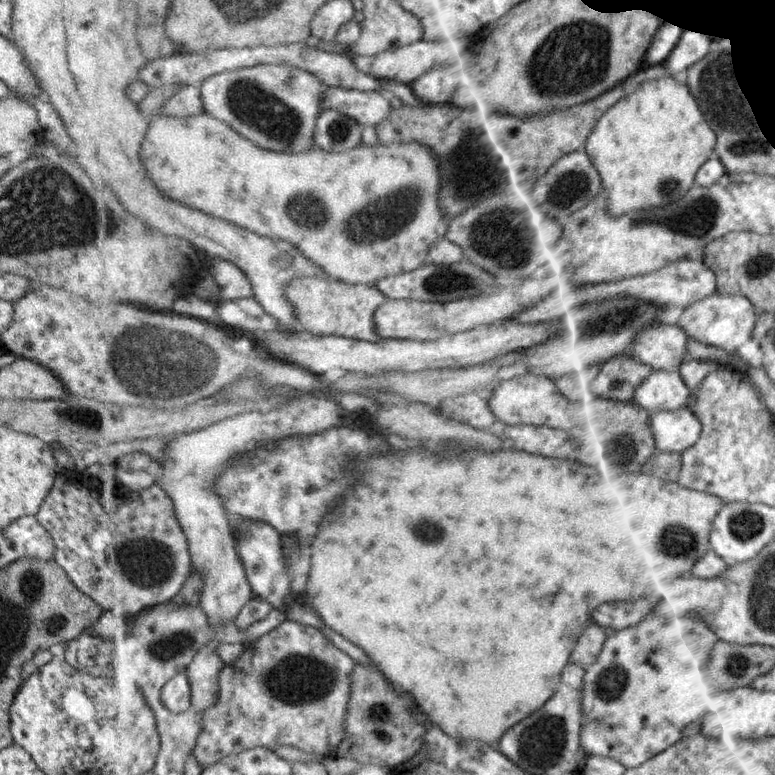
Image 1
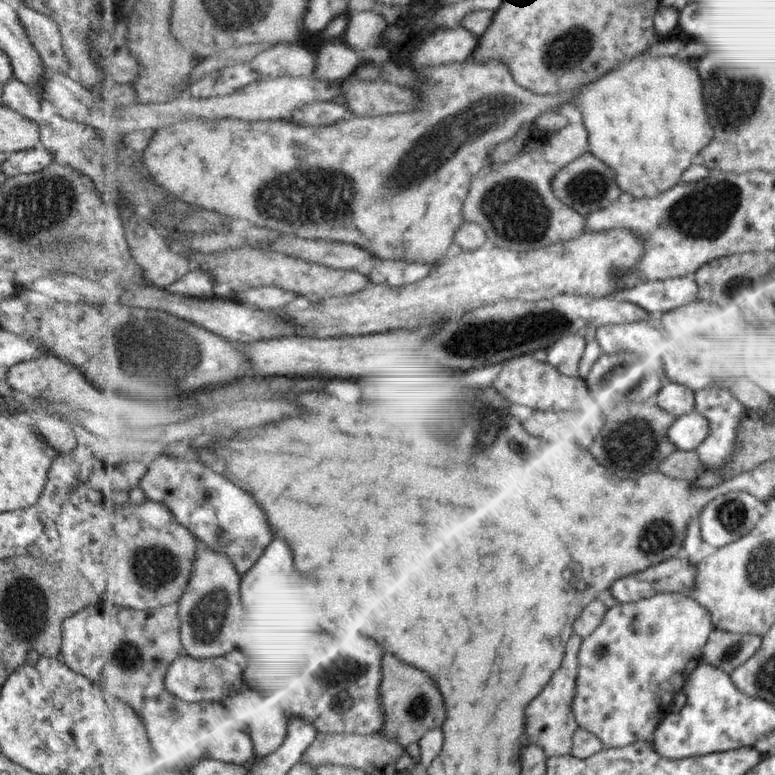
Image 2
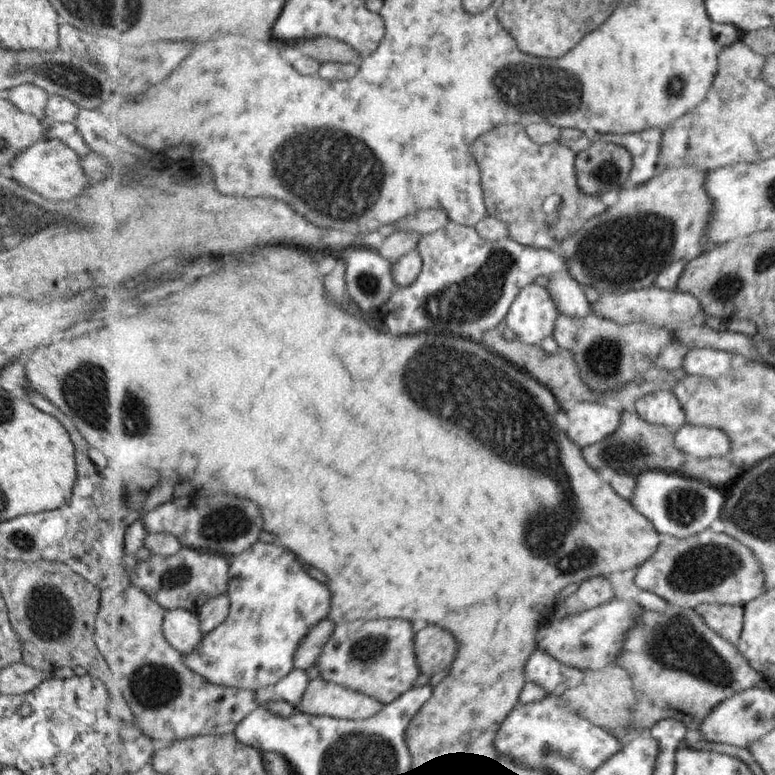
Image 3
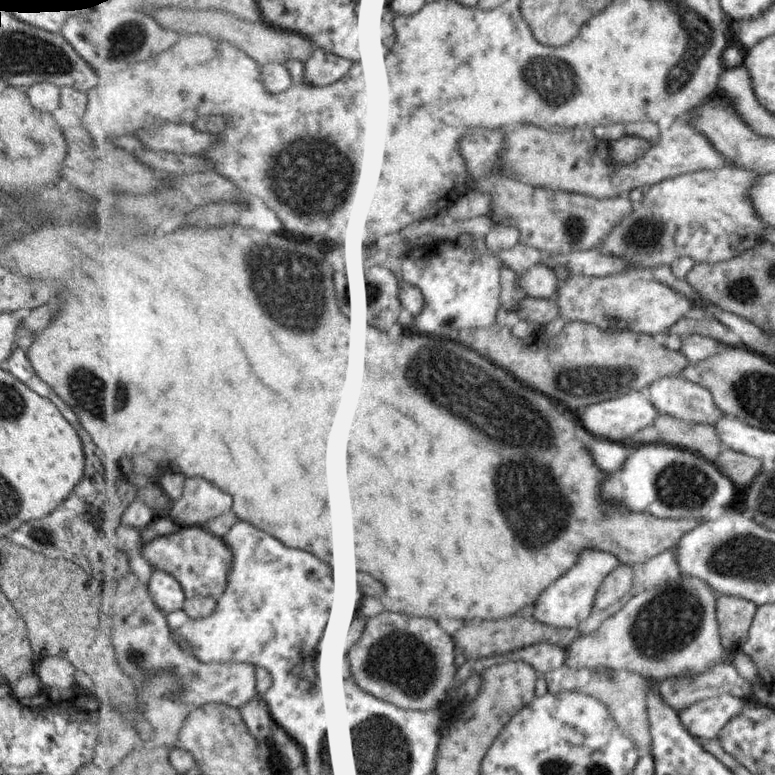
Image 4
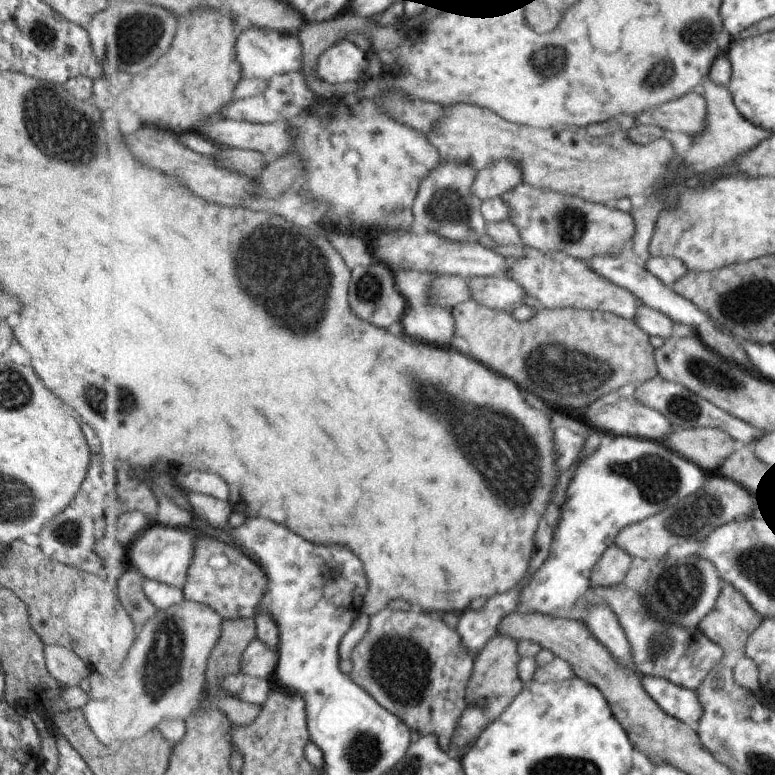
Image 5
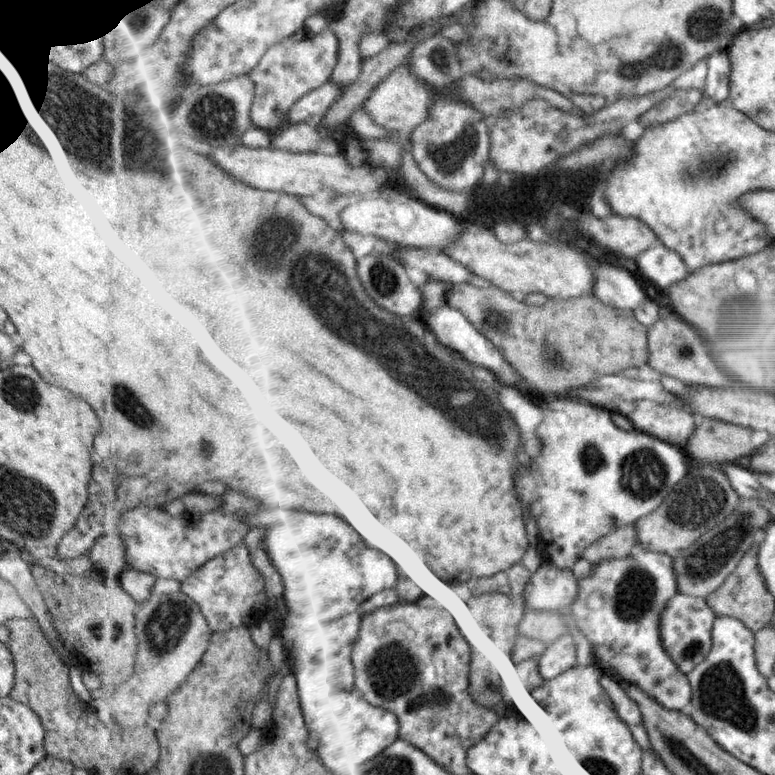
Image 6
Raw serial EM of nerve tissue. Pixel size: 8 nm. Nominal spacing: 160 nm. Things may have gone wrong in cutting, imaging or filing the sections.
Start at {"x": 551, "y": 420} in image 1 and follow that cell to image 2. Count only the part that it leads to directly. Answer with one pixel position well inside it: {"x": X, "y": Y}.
{"x": 529, "y": 383}

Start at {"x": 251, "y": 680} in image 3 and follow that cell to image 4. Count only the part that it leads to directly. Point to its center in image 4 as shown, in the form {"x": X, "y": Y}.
{"x": 278, "y": 602}

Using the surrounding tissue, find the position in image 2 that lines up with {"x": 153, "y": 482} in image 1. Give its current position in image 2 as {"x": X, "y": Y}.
{"x": 155, "y": 481}

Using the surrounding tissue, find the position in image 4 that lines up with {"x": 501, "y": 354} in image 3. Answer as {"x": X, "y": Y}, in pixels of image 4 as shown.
{"x": 506, "y": 358}

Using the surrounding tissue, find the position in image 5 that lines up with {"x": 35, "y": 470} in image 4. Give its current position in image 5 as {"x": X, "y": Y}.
{"x": 36, "y": 470}

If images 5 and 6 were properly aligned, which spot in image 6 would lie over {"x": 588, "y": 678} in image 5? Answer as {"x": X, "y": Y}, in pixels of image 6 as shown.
{"x": 594, "y": 668}

